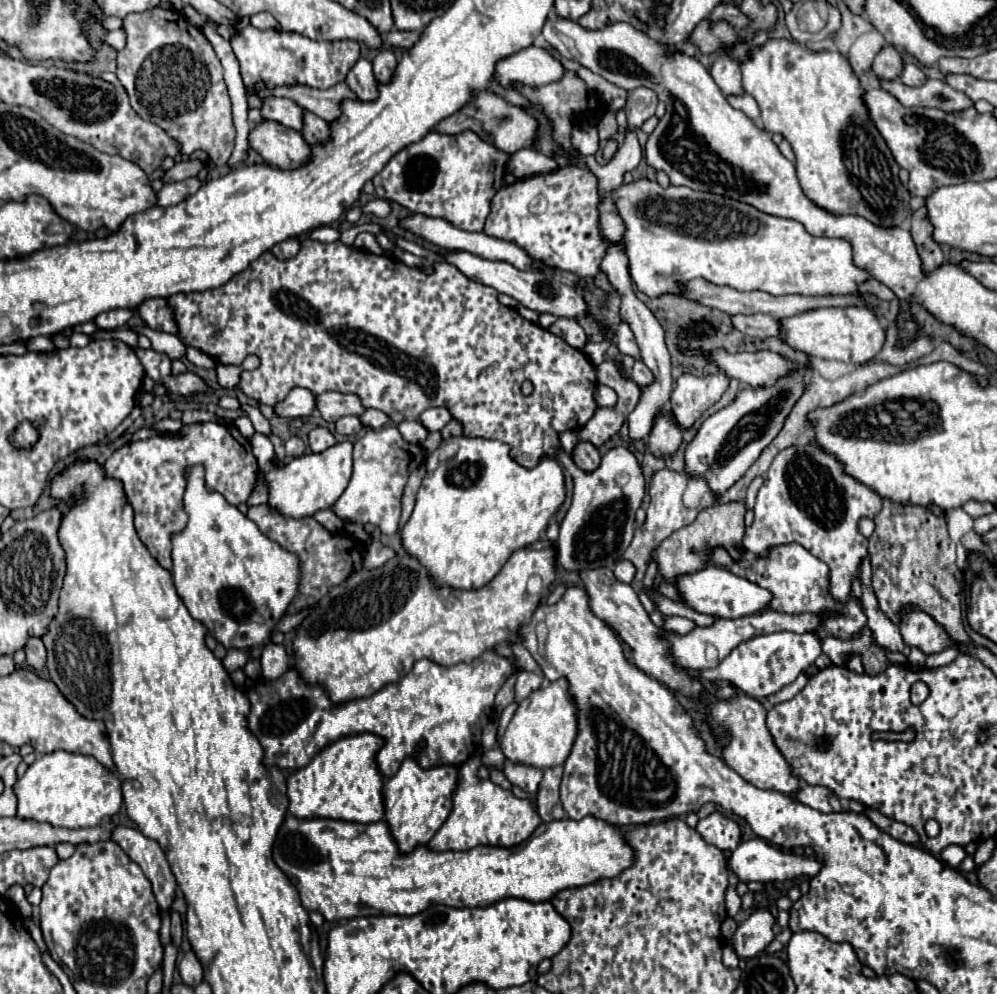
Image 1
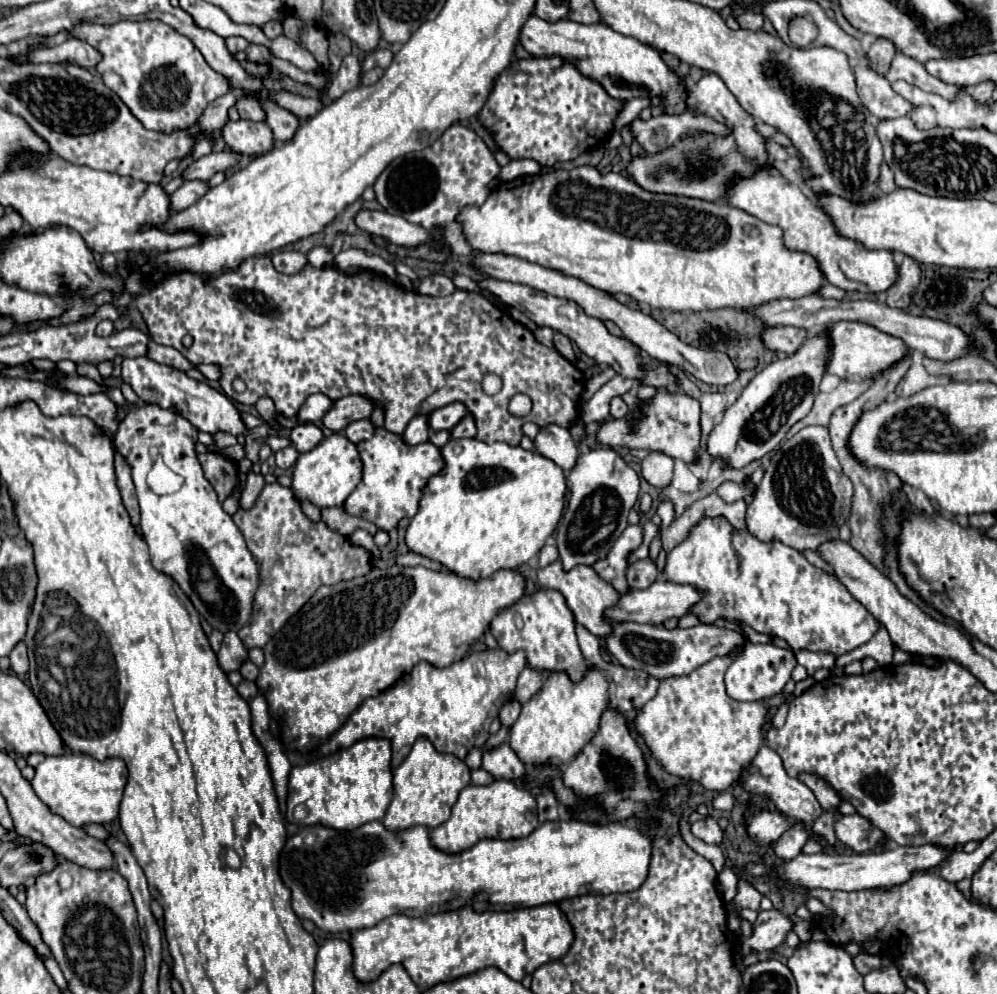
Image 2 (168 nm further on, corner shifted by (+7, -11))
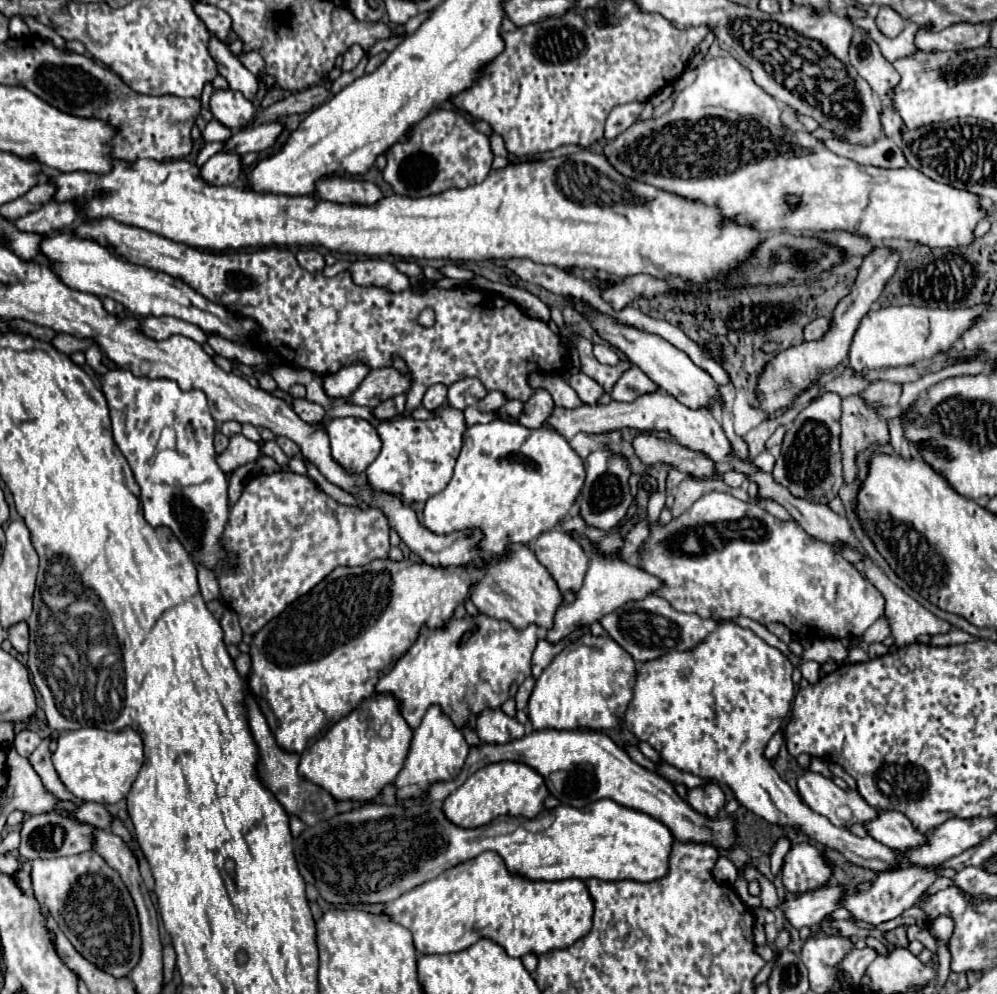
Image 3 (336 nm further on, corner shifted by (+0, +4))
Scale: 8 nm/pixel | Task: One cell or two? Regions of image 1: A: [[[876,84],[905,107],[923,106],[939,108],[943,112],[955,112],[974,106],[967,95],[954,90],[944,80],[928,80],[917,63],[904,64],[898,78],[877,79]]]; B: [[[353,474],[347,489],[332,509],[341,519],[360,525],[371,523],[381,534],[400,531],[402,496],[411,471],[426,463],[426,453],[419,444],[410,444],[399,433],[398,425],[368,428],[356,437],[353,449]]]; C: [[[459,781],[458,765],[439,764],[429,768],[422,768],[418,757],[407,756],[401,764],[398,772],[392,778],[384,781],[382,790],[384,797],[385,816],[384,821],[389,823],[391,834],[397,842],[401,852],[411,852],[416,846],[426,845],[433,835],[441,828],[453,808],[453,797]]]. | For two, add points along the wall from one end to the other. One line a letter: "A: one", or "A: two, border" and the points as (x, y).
A: two, border (898, 78), (906, 85), (911, 86), (918, 86), (927, 80)
B: one
C: one

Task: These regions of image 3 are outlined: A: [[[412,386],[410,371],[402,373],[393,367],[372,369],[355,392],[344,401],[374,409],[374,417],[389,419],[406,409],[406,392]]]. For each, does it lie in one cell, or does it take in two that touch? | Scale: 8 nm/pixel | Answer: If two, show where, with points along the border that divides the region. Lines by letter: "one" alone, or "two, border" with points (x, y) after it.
A: two, border (405, 393), (388, 397), (373, 408)

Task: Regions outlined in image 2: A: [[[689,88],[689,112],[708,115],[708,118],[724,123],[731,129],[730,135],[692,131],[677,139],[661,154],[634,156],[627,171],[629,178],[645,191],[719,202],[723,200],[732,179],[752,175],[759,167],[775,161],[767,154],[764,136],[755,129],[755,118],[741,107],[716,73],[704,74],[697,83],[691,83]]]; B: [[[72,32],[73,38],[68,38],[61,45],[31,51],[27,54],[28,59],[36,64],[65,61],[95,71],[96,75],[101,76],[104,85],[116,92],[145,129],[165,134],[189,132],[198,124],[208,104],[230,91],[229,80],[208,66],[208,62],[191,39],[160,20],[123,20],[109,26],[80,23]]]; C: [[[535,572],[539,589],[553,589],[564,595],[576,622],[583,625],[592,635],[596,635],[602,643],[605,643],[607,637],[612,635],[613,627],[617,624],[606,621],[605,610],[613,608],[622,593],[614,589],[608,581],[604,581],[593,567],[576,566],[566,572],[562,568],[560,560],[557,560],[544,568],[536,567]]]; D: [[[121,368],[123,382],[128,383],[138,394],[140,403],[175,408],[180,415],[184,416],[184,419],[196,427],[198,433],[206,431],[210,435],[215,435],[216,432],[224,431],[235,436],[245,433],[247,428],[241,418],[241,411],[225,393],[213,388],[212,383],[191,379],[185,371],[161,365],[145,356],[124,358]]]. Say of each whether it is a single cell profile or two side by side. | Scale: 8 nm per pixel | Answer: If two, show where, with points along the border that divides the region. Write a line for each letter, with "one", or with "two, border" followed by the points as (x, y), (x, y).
A: one
B: two, border (73, 37), (84, 38), (102, 55), (94, 68), (95, 70)
C: one
D: one

